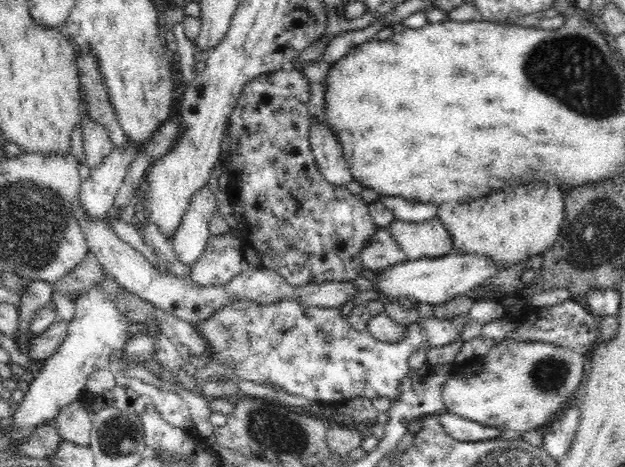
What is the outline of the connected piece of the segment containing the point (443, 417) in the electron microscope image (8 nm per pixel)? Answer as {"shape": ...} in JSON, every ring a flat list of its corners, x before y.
{"shape":[[446,410,436,416,440,416,440,425,444,427,444,432,460,442,498,439,503,432,498,428,486,427,470,422,456,414,452,415,450,412,446,412]]}

